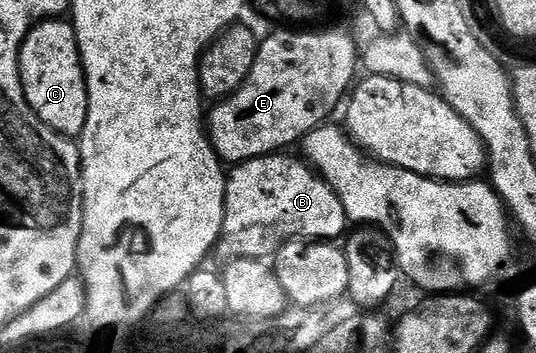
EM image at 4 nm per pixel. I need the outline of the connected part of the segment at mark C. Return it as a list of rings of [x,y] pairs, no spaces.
[[[67,20],[41,21],[28,32],[20,44],[20,78],[26,103],[30,103],[34,115],[64,137],[79,138],[88,118],[88,84],[80,61],[76,31]]]

